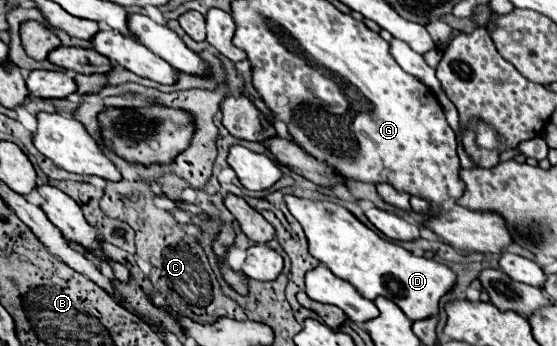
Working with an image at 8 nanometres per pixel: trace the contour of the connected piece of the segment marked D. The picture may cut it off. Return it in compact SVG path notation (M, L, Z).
M286 196L286 206L304 228L310 254L326 264L336 276L350 282L364 298L376 300L378 296L384 296L402 308L402 312L406 312L412 322L438 316L440 298L456 284L456 274L448 266L436 260L418 258L402 246L396 246L394 242L366 228L344 206L334 202Z

